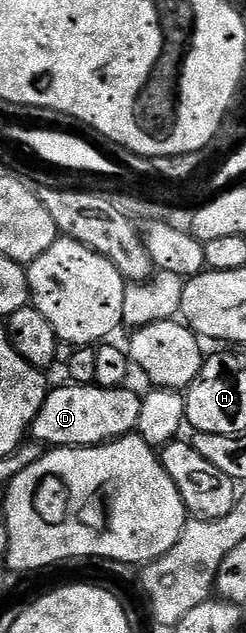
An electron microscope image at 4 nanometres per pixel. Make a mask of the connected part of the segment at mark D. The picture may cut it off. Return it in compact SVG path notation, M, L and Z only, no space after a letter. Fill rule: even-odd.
M70 383L68 387L46 391L45 401L31 429L36 443L50 449L92 448L94 444L108 444L110 440L136 433L141 396L133 393L129 386L99 388Z

